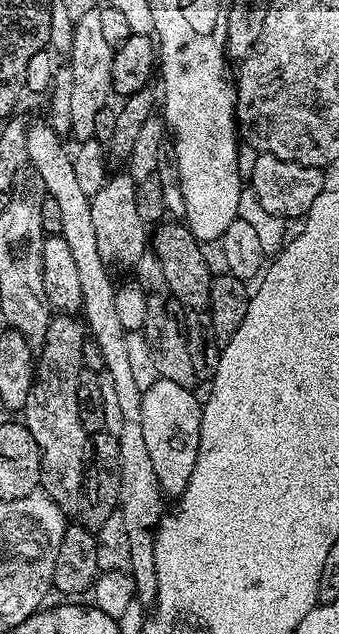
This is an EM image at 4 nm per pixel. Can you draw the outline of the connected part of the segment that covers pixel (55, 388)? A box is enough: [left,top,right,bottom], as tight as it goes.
[22,315,90,515]

